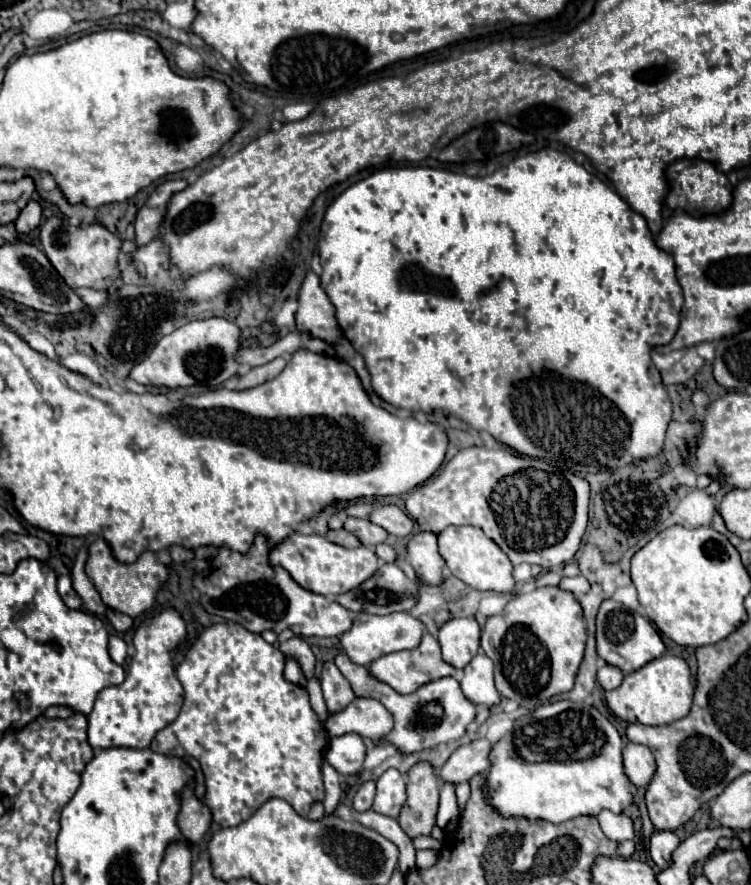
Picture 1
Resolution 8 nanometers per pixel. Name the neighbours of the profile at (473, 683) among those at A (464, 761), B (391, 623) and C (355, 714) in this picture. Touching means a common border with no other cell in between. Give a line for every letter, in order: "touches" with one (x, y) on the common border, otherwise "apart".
A: apart
B: apart
C: apart

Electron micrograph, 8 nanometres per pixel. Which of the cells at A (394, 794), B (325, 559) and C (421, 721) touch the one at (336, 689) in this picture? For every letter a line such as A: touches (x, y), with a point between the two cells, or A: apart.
A: apart
B: apart
C: touches (345, 678)

